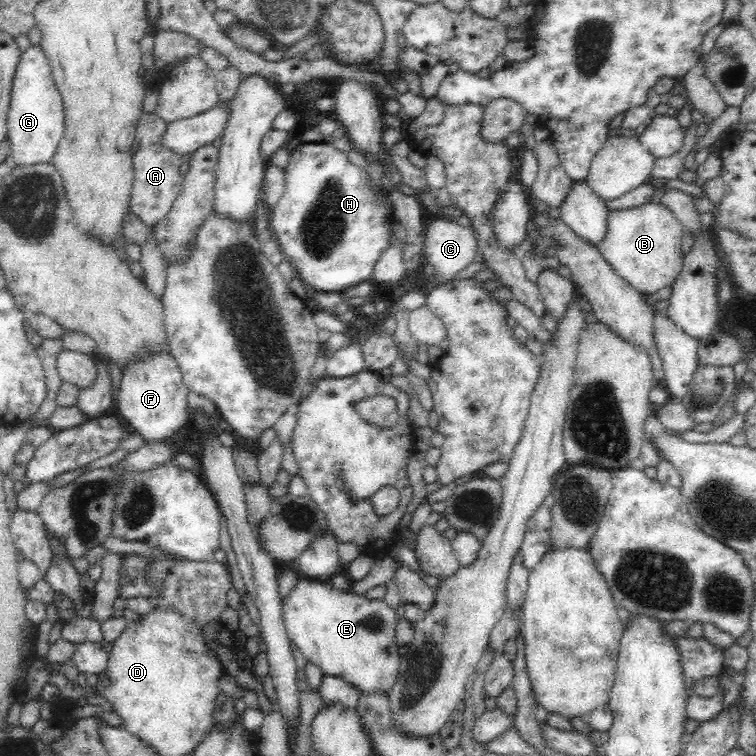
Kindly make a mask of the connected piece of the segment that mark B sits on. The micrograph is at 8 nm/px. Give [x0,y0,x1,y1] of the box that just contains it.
[594,200,685,295]

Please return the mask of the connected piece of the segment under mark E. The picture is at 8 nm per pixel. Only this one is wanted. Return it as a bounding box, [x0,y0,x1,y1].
[281,575,401,694]

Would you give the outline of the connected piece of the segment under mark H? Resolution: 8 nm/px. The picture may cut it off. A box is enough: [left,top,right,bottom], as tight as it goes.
[270,142,392,292]

